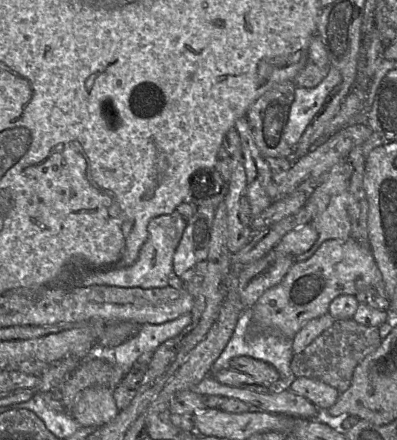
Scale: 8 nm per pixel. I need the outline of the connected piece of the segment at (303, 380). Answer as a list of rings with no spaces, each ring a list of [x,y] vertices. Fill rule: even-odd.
[[[306,377],[295,378],[288,389],[305,397],[324,412],[335,404],[340,395],[334,387],[322,381]]]

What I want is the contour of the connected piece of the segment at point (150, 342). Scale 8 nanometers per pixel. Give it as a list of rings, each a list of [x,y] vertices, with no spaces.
[[[190,314],[163,324],[143,324],[138,333],[126,342],[97,352],[109,363],[128,372],[144,354],[151,353],[165,341],[177,336],[192,321]]]

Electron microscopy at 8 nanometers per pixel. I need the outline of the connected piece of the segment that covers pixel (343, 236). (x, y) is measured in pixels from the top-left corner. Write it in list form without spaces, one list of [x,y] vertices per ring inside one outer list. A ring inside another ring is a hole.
[[[346,160],[335,164],[327,178],[308,196],[306,208],[311,214],[310,224],[316,229],[318,239],[306,252],[295,257],[295,262],[308,260],[328,240],[344,241],[350,237],[351,222],[347,211],[348,189],[346,181]]]

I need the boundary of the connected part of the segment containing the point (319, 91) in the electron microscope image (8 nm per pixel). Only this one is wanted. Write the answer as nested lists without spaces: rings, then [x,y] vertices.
[[[331,67],[327,76],[314,88],[295,87],[294,100],[284,127],[283,139],[294,147],[303,132],[326,104],[332,90],[341,82],[342,76]]]

